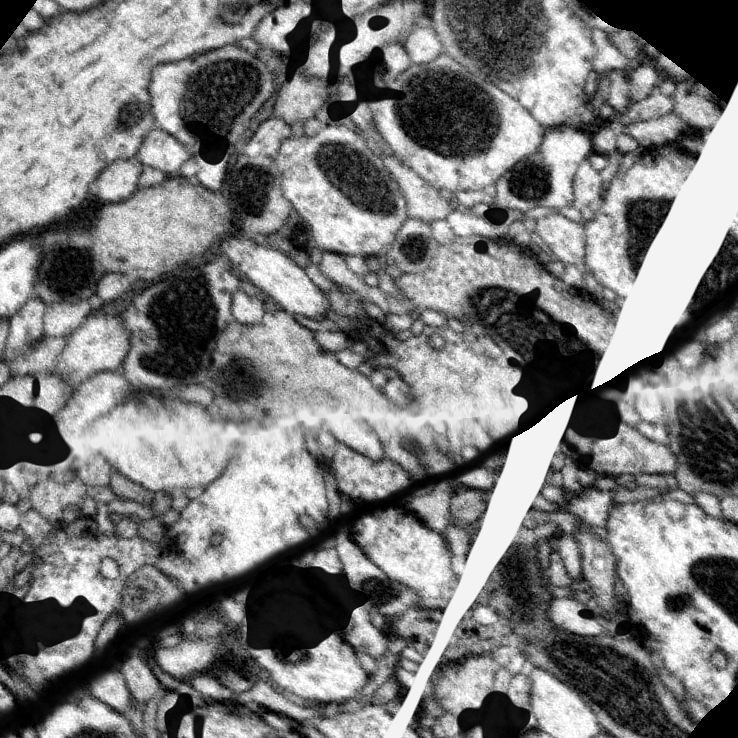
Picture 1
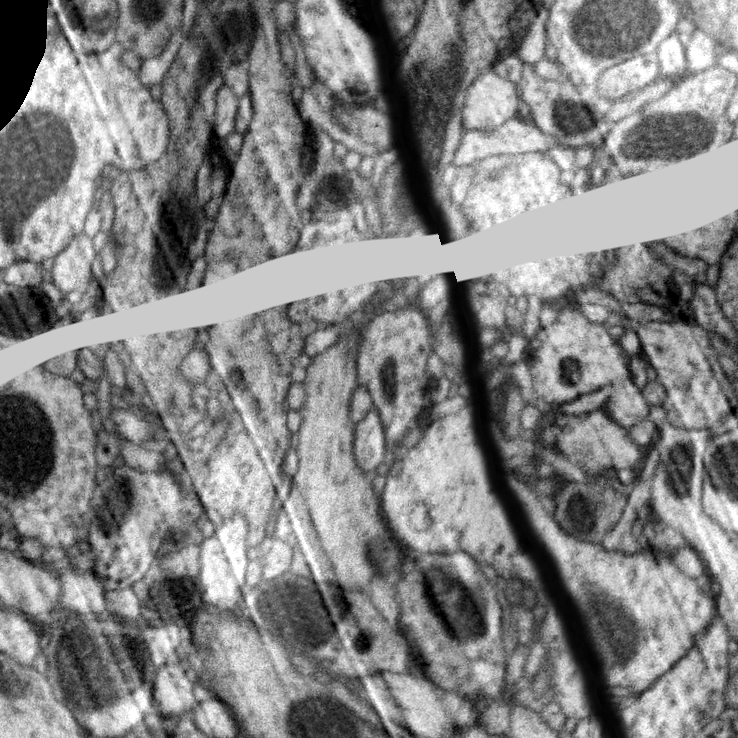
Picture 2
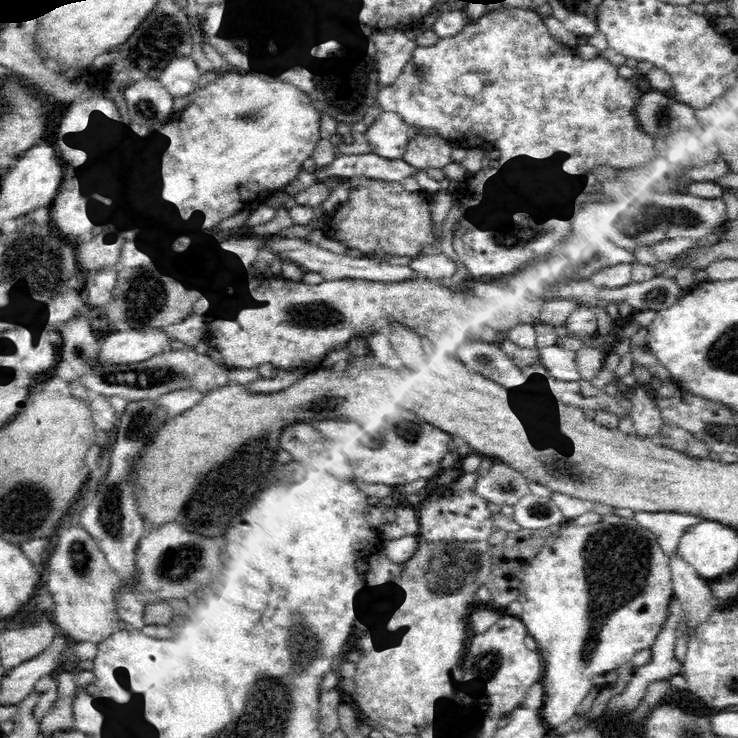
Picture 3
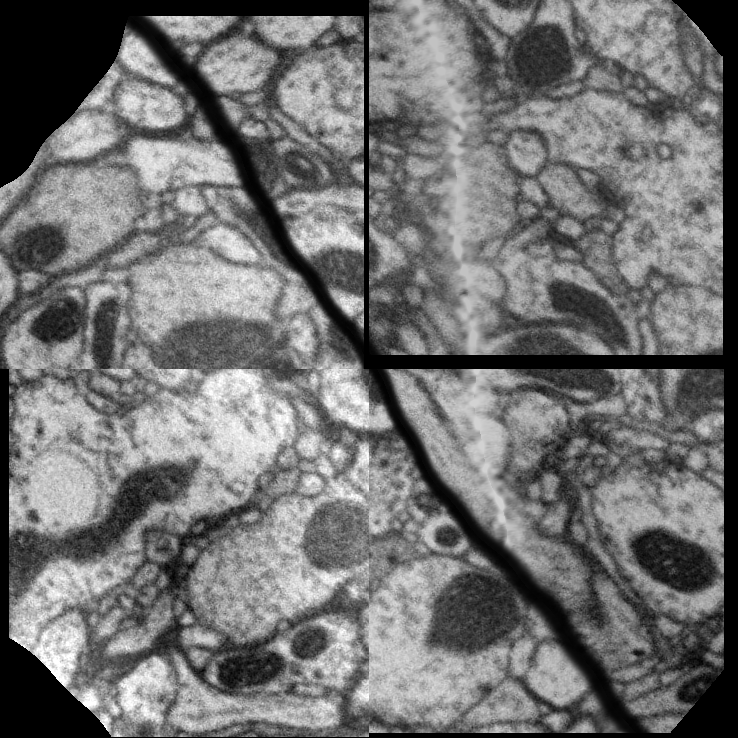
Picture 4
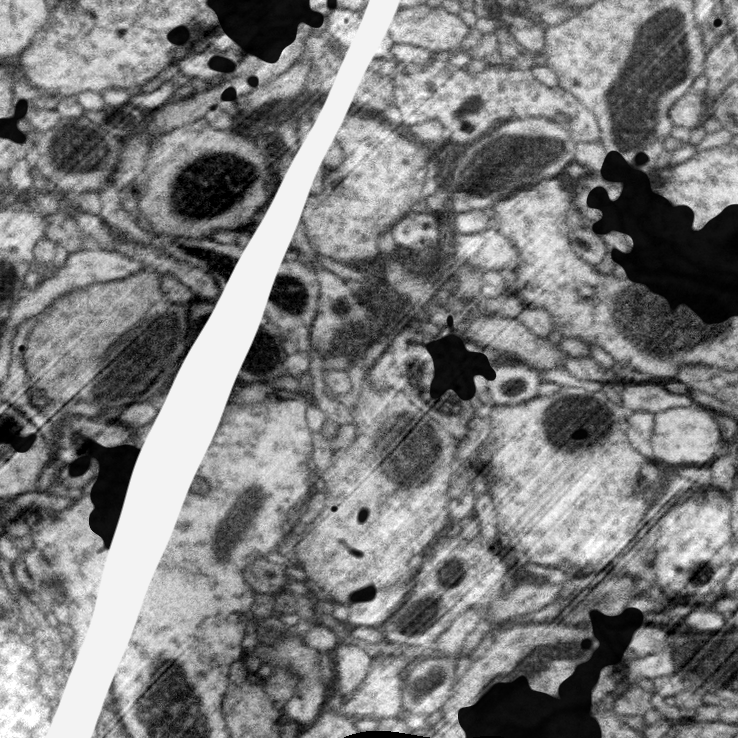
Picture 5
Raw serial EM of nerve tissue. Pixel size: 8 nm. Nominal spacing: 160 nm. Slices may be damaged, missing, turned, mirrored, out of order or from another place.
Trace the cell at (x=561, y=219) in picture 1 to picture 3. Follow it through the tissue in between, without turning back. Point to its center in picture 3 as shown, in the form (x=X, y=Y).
(x=424, y=152)

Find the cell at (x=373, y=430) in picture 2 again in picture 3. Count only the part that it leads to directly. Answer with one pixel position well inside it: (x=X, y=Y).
(x=304, y=444)

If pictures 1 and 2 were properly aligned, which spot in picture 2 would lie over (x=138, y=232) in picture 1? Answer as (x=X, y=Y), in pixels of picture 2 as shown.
(x=246, y=669)

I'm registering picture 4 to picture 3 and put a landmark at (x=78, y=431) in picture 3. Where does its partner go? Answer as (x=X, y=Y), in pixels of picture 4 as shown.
(x=149, y=208)

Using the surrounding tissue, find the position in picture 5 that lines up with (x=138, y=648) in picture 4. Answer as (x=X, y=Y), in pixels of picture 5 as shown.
(x=314, y=664)

